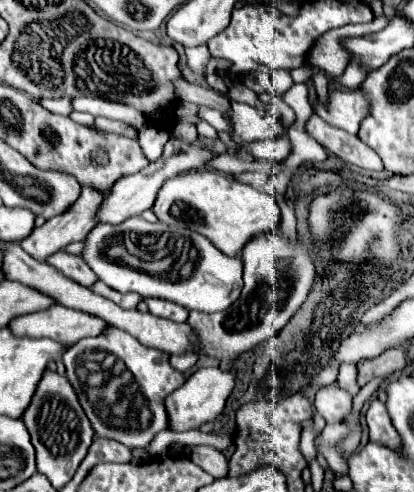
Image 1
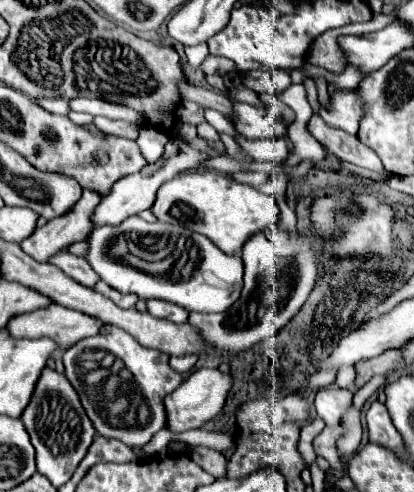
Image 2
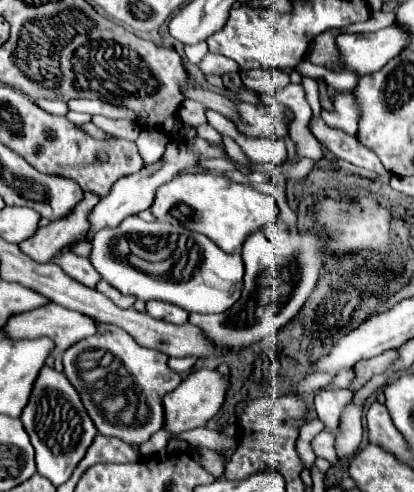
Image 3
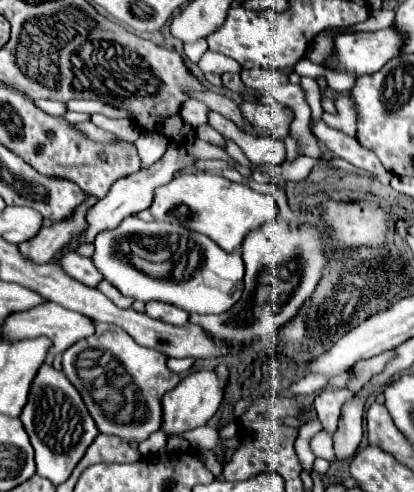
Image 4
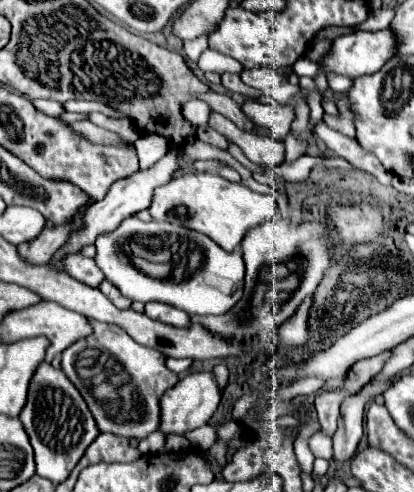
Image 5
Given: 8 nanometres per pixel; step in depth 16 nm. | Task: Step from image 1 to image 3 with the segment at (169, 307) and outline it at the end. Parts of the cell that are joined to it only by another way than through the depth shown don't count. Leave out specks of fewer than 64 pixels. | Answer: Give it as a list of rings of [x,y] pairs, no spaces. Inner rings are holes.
[[[148,300],[146,302],[146,312],[154,318],[162,318],[162,320],[168,320],[172,324],[188,322],[188,312],[184,308],[168,304],[168,302],[160,302],[160,300]]]

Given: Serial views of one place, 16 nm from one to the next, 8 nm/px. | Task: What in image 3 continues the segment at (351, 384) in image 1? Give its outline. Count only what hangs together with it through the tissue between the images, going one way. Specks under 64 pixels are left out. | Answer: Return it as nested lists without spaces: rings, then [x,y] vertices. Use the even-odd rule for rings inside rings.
[[[344,368],[344,372],[342,372],[342,374],[338,374],[333,378],[332,382],[330,383],[330,386],[338,386],[338,388],[350,388],[352,376],[354,376],[352,368]]]

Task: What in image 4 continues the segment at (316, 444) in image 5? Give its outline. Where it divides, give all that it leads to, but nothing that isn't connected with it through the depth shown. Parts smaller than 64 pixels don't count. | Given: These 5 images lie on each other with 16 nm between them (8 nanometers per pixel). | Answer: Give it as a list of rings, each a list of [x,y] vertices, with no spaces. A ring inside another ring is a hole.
[[[322,430],[320,434],[316,434],[314,438],[312,438],[312,442],[310,442],[310,446],[312,446],[312,450],[314,450],[314,454],[318,456],[318,458],[324,458],[324,460],[328,460],[328,462],[336,462],[336,456],[334,456],[334,434],[330,434],[330,432],[326,432],[326,430]]]

